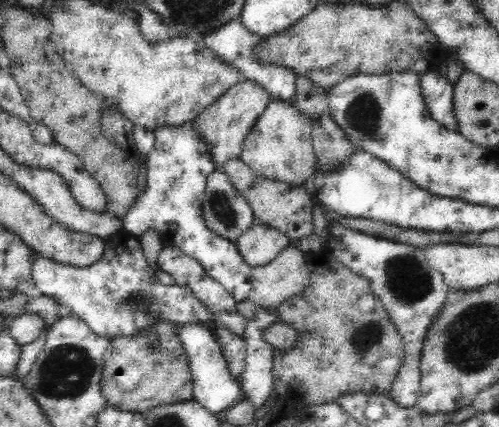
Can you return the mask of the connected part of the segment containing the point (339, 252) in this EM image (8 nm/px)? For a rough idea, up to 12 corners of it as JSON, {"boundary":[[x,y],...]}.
{"boundary":[[330,223],[329,256],[369,280],[401,334],[388,394],[416,406],[422,344],[451,288],[424,249]]}

